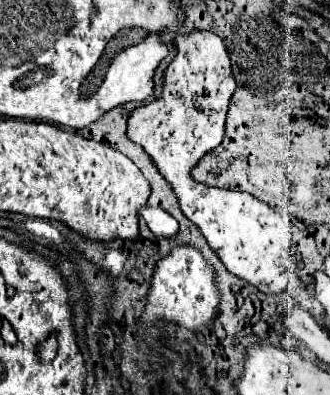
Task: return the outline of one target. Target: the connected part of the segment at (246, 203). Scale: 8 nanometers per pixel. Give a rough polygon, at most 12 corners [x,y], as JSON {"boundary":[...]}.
{"boundary":[[215,31],[175,33],[161,97],[131,111],[141,145],[229,273],[311,297],[281,215],[197,183],[237,87]]}

